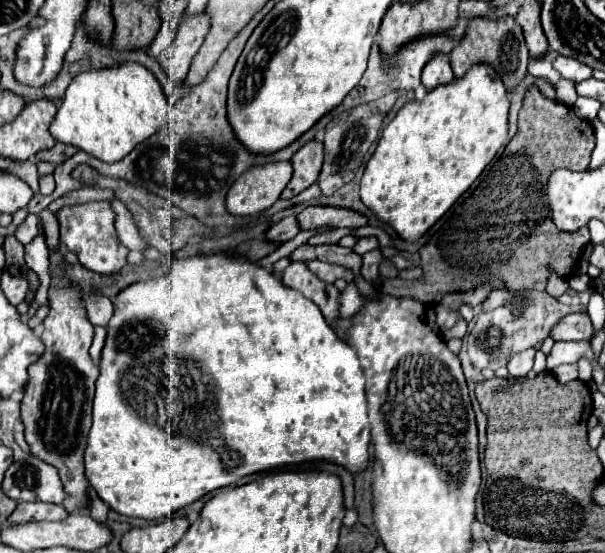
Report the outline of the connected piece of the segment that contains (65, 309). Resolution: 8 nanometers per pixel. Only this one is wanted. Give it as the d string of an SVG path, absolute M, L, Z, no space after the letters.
M60 252L50 256L50 274L52 274L52 284L48 290L50 314L44 318L44 332L42 332L42 342L46 348L44 348L44 354L40 356L40 360L36 364L32 364L28 370L30 382L26 384L26 390L24 390L22 422L26 426L26 442L32 450L32 454L36 454L46 464L52 464L54 468L58 468L58 474L60 474L64 490L66 490L66 498L64 498L62 506L64 506L64 510L68 510L72 514L76 508L88 506L88 502L90 502L90 496L88 496L90 484L84 476L82 456L86 450L86 438L88 438L88 430L92 424L94 382L96 382L100 370L88 354L88 348L90 348L92 336L94 336L94 326L86 318L86 308L80 300L80 288L72 286L70 280L62 278L62 264L64 264L64 260L62 260Z

